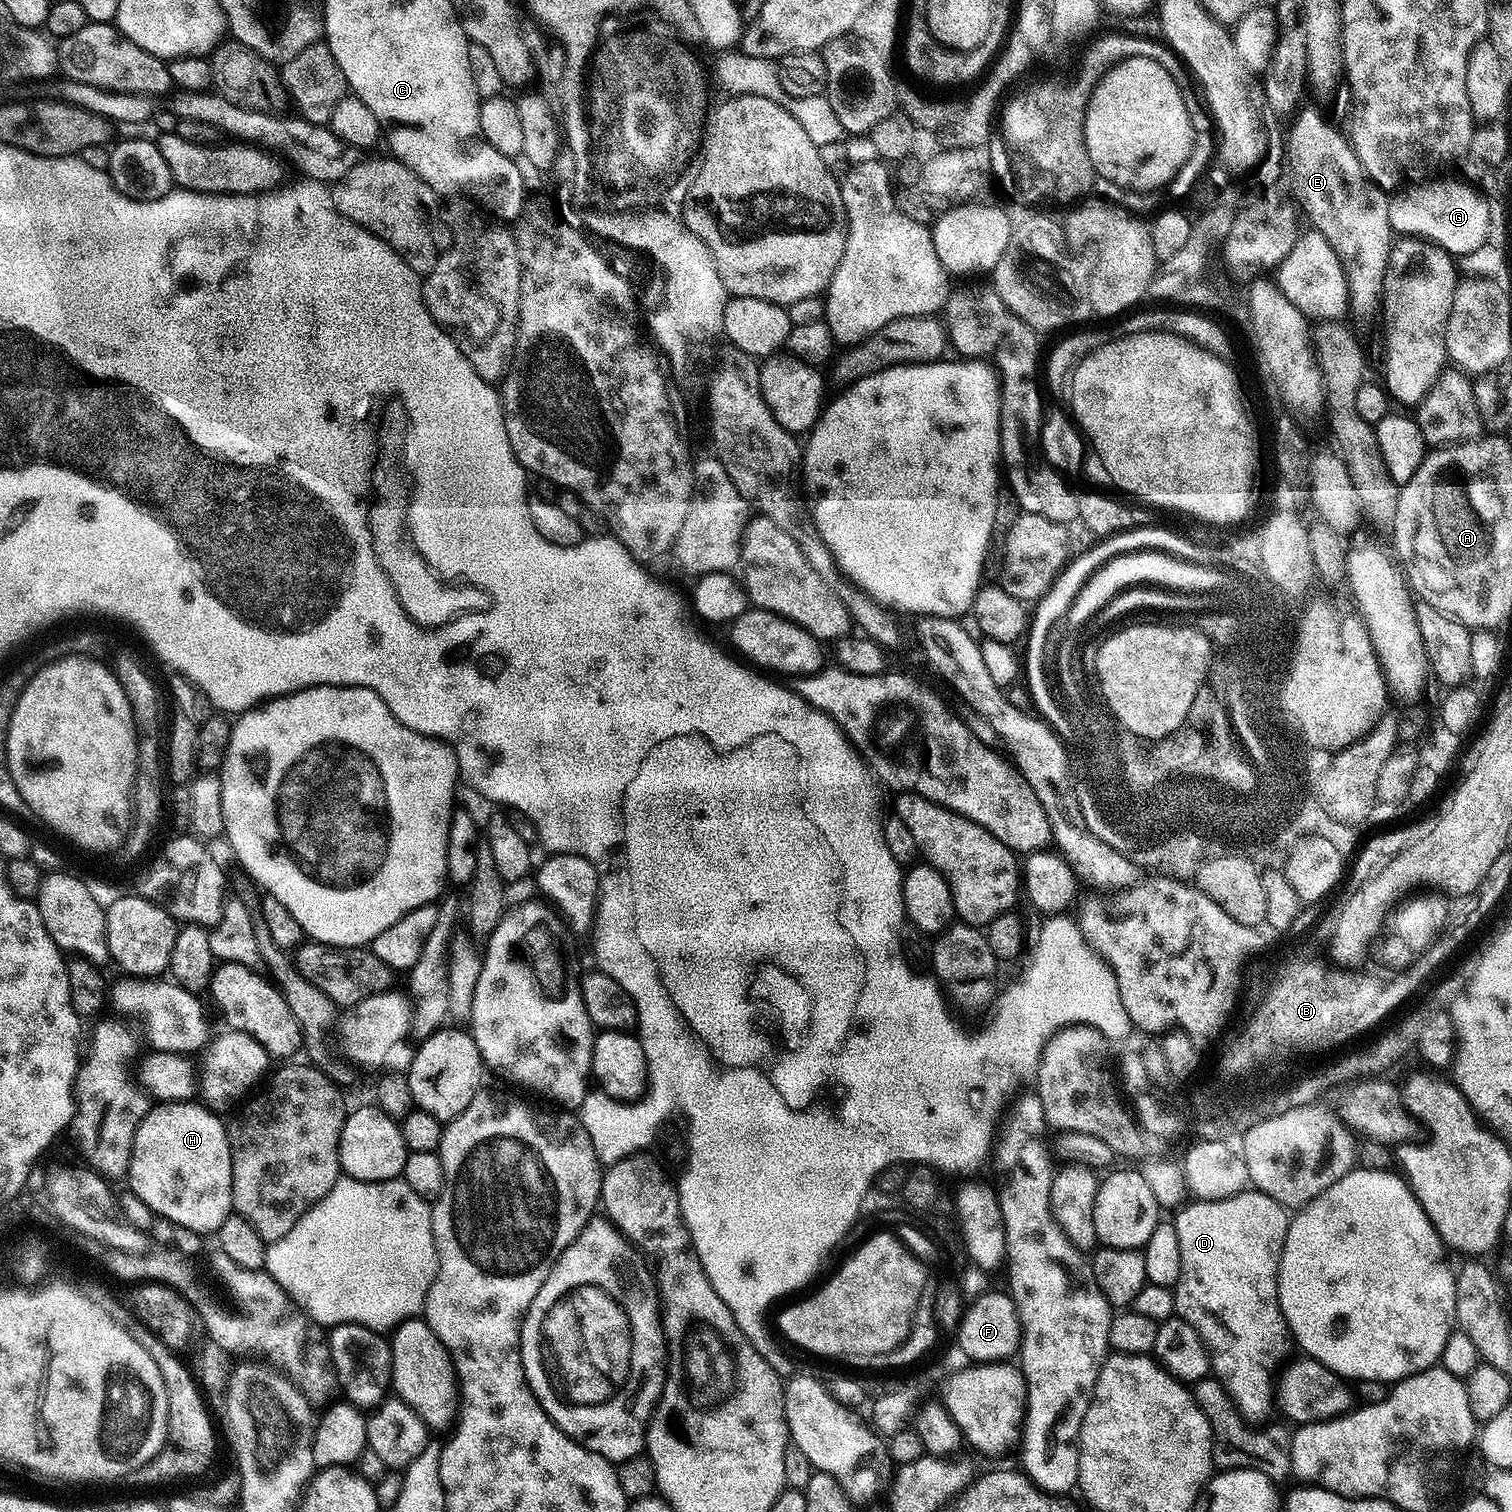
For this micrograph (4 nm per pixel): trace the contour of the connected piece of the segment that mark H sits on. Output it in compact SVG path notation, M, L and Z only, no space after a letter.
M173 1102L173 1103L157 1103L155 1106L149 1107L146 1118L142 1118L142 1122L138 1126L138 1130L134 1134L134 1146L132 1147L132 1157L130 1158L130 1166L126 1177L127 1187L149 1207L149 1210L157 1217L164 1217L170 1222L178 1226L184 1226L186 1230L192 1230L201 1234L215 1234L222 1226L222 1222L226 1222L226 1218L233 1215L233 1206L231 1200L231 1150L228 1141L228 1129L225 1121L219 1120L217 1113L213 1109L205 1106L200 1102Z

